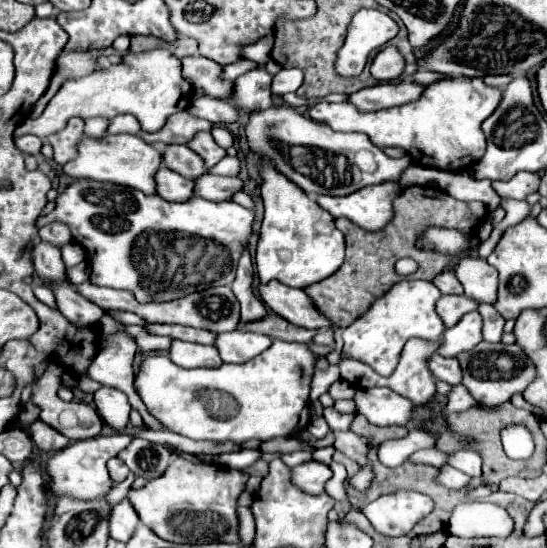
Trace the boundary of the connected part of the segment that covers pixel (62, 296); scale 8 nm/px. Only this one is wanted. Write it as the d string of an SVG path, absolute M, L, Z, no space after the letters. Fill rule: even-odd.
M62 282L56 286L50 286L56 294L56 302L58 302L58 310L76 326L76 328L84 328L84 326L96 326L98 320L104 316L104 310L96 304L92 304L90 300L86 300L84 296L80 296L78 292L74 292L74 288L70 286L70 282Z

